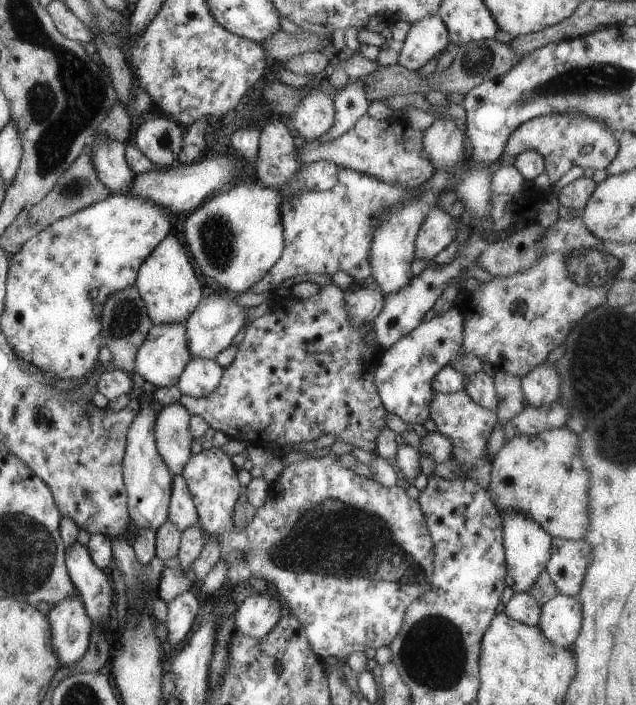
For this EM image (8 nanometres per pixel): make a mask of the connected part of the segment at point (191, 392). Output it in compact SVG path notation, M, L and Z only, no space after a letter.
M192 357L178 382L181 395L191 398L207 398L220 385L224 375L214 359Z

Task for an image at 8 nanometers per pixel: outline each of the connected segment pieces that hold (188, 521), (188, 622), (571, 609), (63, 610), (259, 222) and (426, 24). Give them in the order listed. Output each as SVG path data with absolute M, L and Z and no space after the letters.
M182 474L172 480L168 520L180 532L199 523L199 515L192 494Z
M188 590L176 596L167 606L168 616L166 616L165 625L168 628L167 642L174 647L181 643L192 630L192 623L198 616L200 602L192 594L192 590Z
M557 593L541 610L541 632L553 644L564 649L572 649L582 624L582 608L578 596Z
M76 594L68 596L48 614L53 633L53 648L61 667L82 659L89 648L94 626L87 616L84 604Z
M254 180L250 184L236 182L228 189L214 194L212 200L202 204L186 220L186 248L202 276L218 281L232 295L241 295L257 284L271 269L284 249L281 203L284 196L274 187L266 187Z
M439 15L426 16L414 22L408 30L408 35L404 41L404 46L399 53L398 65L406 71L418 71L431 59L440 55L449 43L449 33Z

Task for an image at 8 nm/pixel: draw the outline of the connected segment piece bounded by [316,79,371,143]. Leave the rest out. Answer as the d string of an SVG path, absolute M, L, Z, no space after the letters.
M362 79L349 81L346 87L334 96L335 121L333 128L320 139L321 143L332 141L345 134L358 121L360 116L368 112L370 101L367 99L367 86Z

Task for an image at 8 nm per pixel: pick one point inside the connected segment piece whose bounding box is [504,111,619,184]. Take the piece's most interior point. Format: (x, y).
(564, 140)

